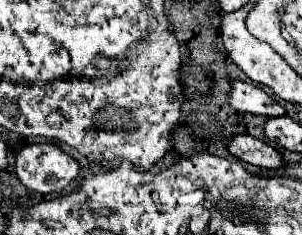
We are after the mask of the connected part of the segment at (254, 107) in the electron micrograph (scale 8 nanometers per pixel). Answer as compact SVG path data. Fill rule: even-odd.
M232 80L232 88L228 92L228 104L238 110L238 112L250 112L250 114L260 114L266 118L282 116L286 110L272 98L268 96L260 86Z

